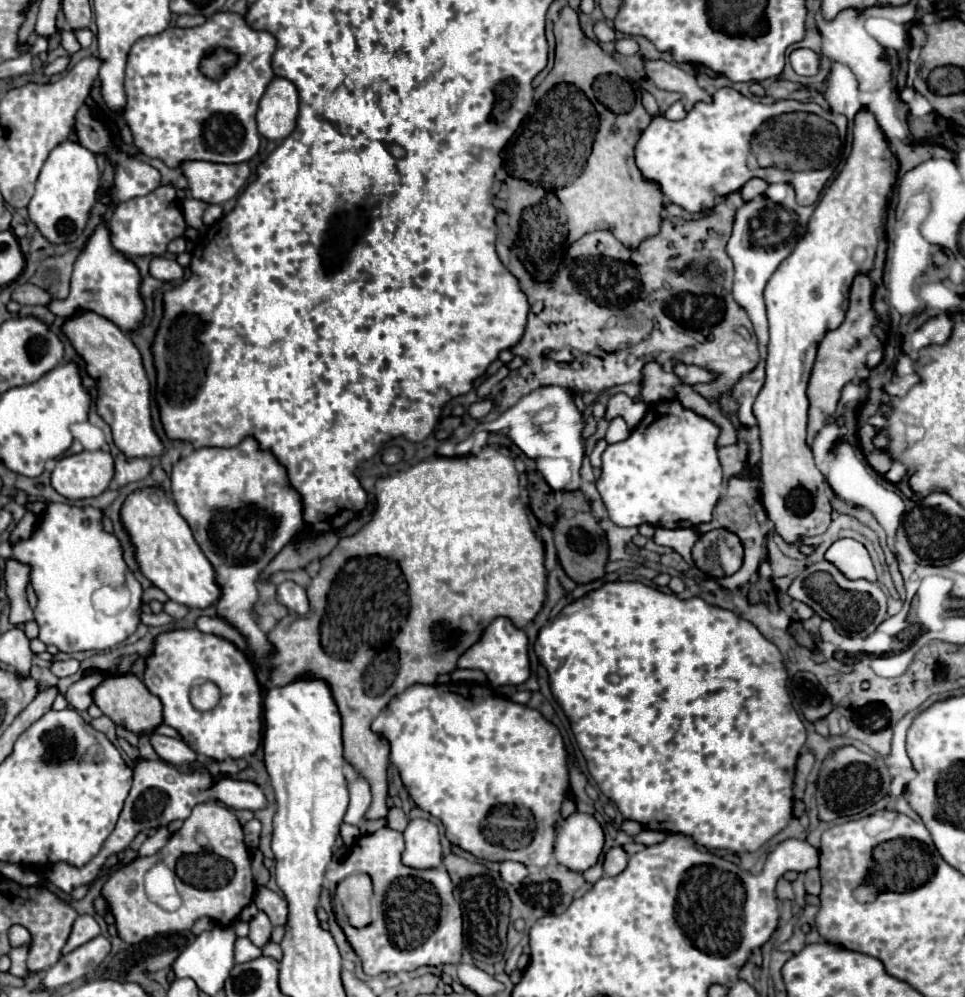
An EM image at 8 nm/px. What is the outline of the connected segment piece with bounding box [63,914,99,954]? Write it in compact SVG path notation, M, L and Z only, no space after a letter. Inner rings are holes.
M79 916L75 920L75 926L73 926L73 932L71 932L71 938L67 940L67 946L63 948L63 954L69 954L73 952L75 948L79 948L81 944L89 942L91 938L99 936L99 924L93 916Z

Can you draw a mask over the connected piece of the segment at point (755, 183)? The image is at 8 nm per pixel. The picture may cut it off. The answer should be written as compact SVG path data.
M751 178L743 188L741 188L741 196L743 200L751 200L751 198L757 198L757 196L763 196L765 190L769 188L769 184L761 178Z

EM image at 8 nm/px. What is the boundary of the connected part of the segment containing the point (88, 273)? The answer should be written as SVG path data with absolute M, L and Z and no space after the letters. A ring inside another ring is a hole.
M105 222L95 226L93 234L81 248L75 260L71 276L71 292L65 300L51 302L49 310L59 318L71 318L77 312L95 312L115 322L123 332L135 332L145 318L145 302L139 292L141 274L139 268L111 244L111 230Z

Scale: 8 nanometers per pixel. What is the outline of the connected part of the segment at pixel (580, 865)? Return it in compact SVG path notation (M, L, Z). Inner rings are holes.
M575 810L569 818L561 818L555 824L555 860L569 870L583 872L591 868L603 850L603 828L601 824Z

